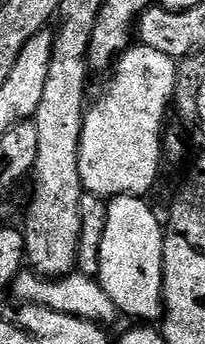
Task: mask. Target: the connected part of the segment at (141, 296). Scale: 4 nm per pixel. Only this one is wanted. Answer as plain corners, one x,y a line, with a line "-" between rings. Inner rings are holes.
145,197
108,198
107,231
103,231
103,247
99,247
99,271
96,280
101,282
103,291
111,295
118,314
134,317
137,323
157,323
162,320
165,303
165,272
163,271
163,247
165,246
165,229
163,221
153,214

